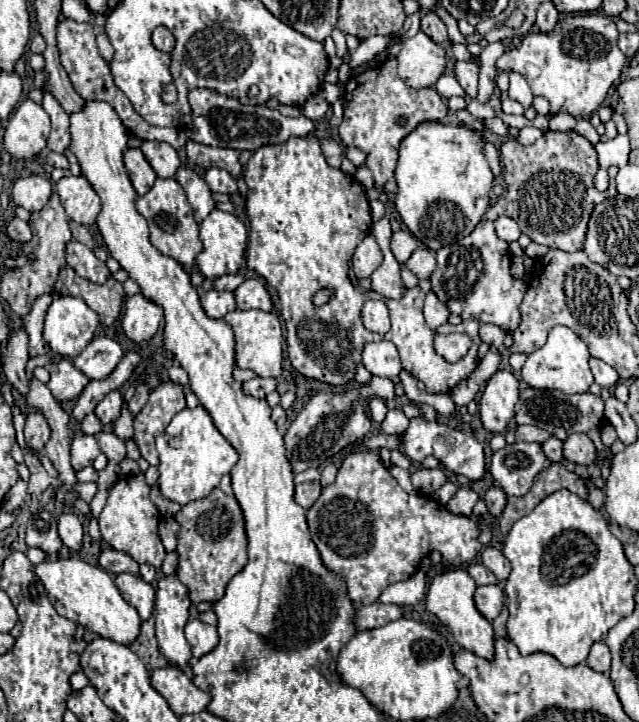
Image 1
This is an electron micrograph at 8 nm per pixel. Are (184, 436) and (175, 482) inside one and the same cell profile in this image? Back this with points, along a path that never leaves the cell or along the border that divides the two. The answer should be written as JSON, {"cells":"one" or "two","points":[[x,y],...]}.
{"cells":"one","points":[[178,459],[170,480]]}

